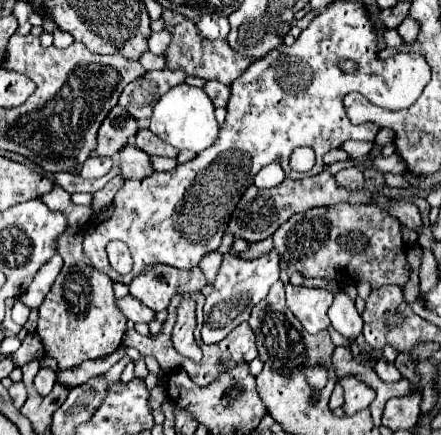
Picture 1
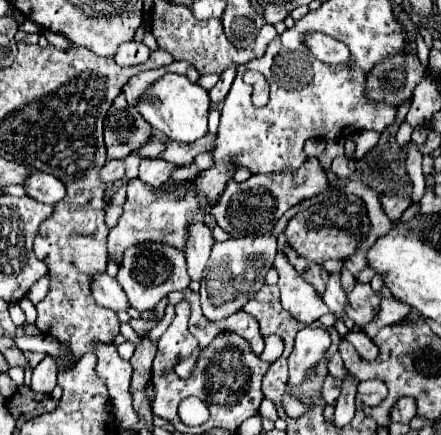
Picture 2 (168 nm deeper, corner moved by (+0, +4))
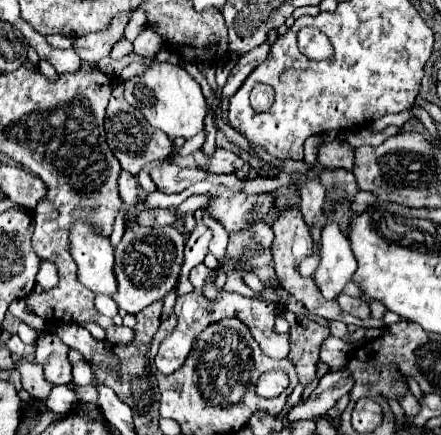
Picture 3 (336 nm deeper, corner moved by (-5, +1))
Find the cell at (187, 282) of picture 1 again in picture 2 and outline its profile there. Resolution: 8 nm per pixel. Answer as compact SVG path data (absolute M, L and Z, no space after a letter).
M146 241L134 247L128 247L122 255L122 265L118 269L116 281L124 289L130 307L136 309L138 313L152 309L168 293L186 289L190 285L190 277L186 271L186 259L182 251L166 243L156 243L156 241Z

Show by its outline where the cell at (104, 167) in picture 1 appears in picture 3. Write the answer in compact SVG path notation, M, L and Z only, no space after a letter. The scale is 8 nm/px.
M121 172L119 174L119 194L121 194L121 200L125 204L135 204L137 202L137 178L131 176L129 172Z

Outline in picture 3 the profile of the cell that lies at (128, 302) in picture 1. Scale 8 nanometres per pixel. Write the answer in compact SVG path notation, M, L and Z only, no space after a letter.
M87 224L71 226L71 256L77 262L79 282L95 294L115 296L115 256L109 238L101 238Z

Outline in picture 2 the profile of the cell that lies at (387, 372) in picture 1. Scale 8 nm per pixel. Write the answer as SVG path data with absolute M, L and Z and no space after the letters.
M348 331L346 335L344 335L344 339L348 341L348 343L352 343L354 347L356 347L356 351L360 353L360 357L364 357L364 359L374 359L376 355L378 355L378 347L372 343L372 339L370 337L366 337L362 331Z

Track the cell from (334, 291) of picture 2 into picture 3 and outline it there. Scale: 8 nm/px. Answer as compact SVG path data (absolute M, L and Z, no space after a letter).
M329 222L323 228L319 254L321 264L315 272L315 282L327 300L335 300L345 284L351 282L351 276L357 268L357 260L351 252L349 240L341 234L337 222Z

